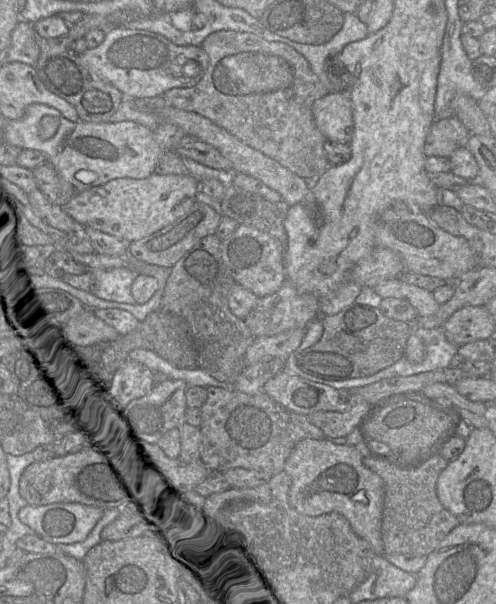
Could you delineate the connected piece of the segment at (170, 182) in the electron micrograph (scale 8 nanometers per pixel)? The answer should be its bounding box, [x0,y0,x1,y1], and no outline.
[64,174,200,245]

